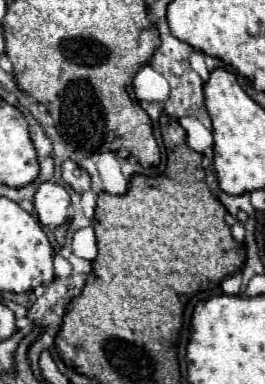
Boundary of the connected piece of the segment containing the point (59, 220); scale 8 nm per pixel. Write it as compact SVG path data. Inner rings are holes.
M42 183L34 197L34 209L44 227L56 229L58 225L64 225L68 221L68 207L70 207L70 195L66 189L58 183Z

